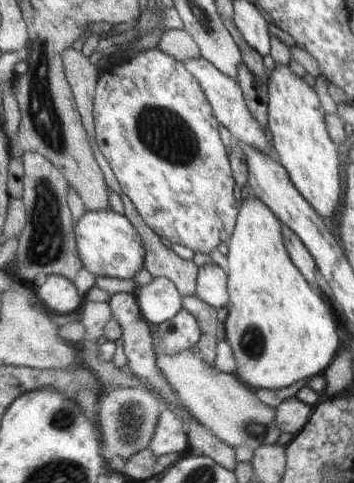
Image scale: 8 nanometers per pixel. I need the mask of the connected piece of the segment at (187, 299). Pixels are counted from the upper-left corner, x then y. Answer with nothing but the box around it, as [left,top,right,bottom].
[181,296,222,365]

